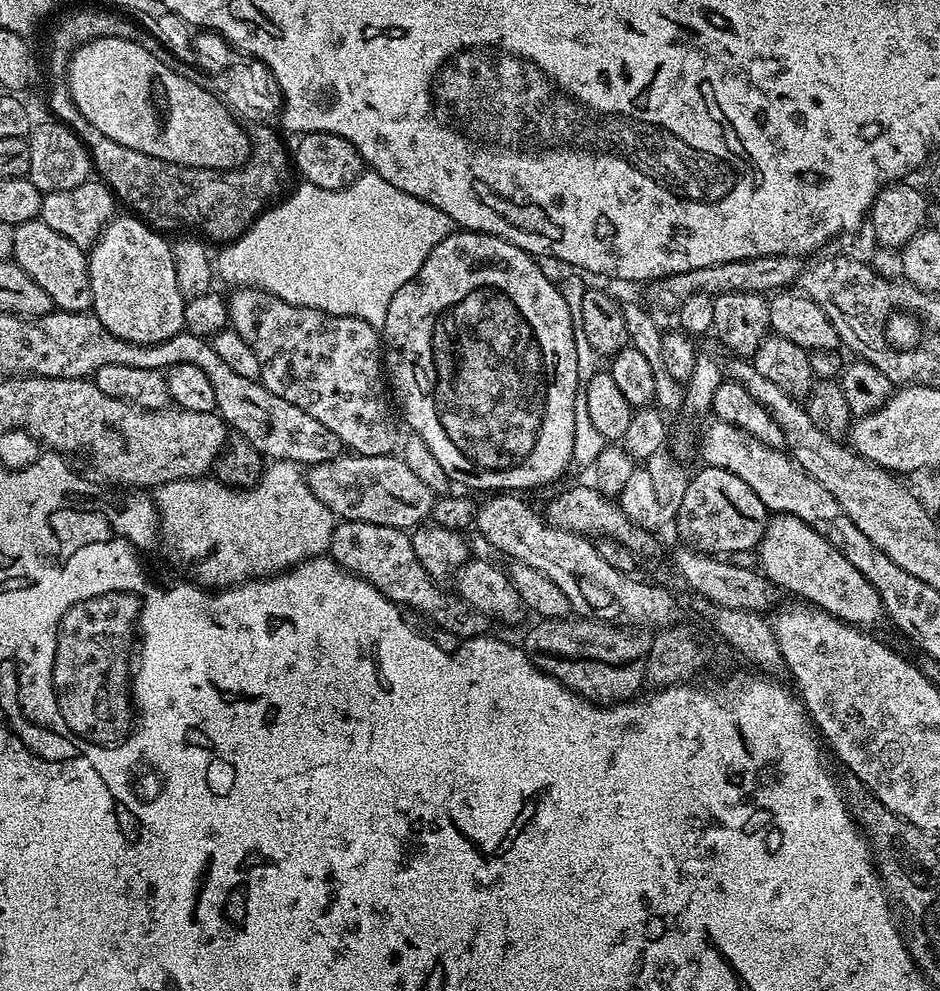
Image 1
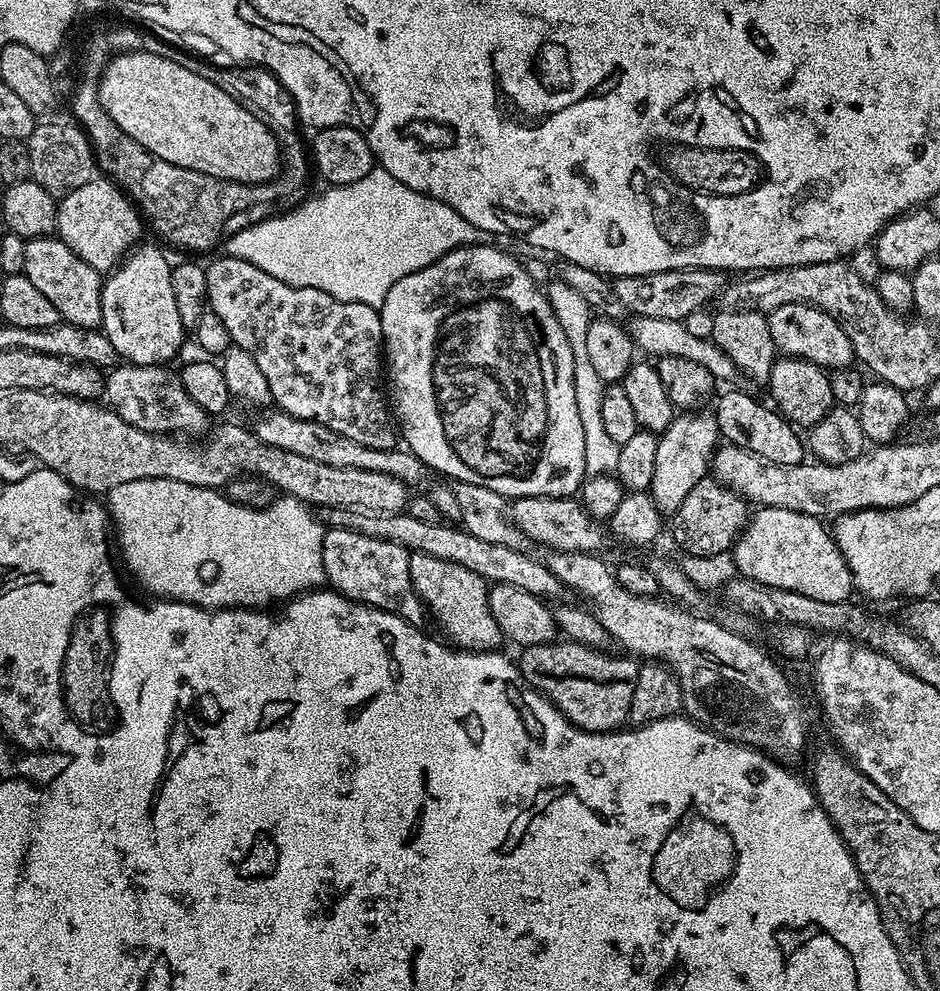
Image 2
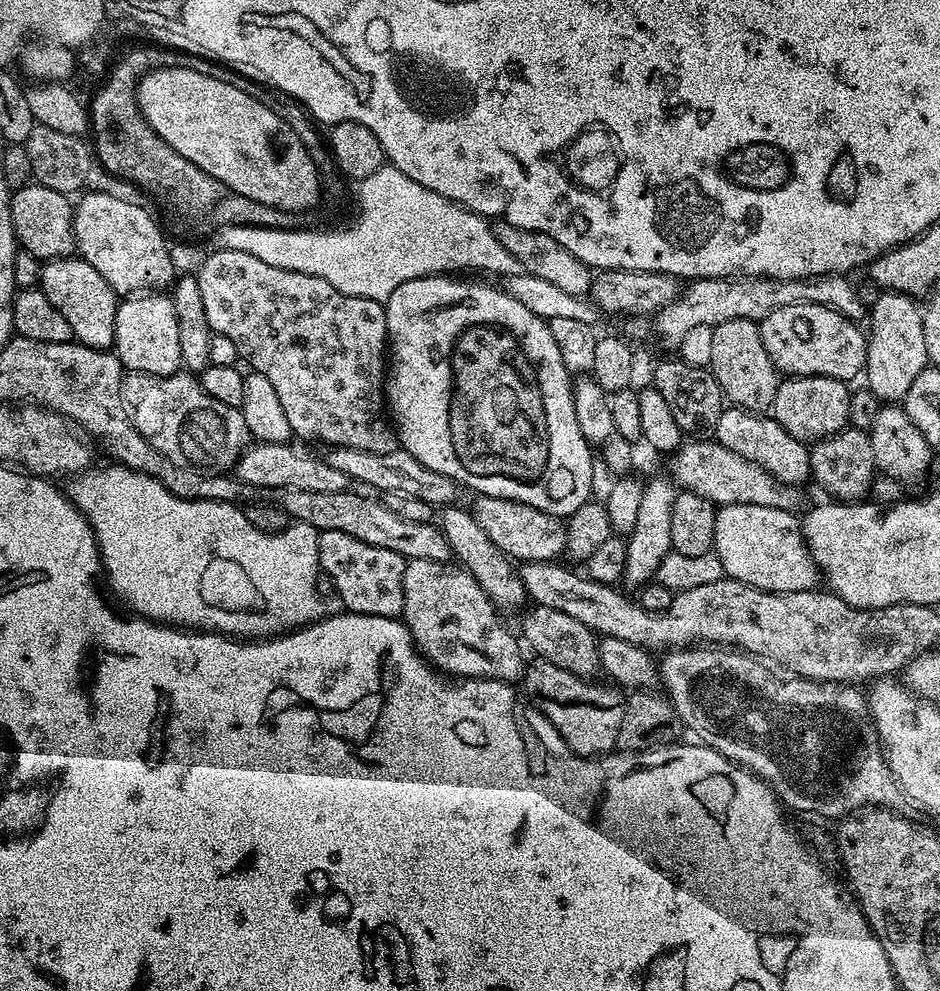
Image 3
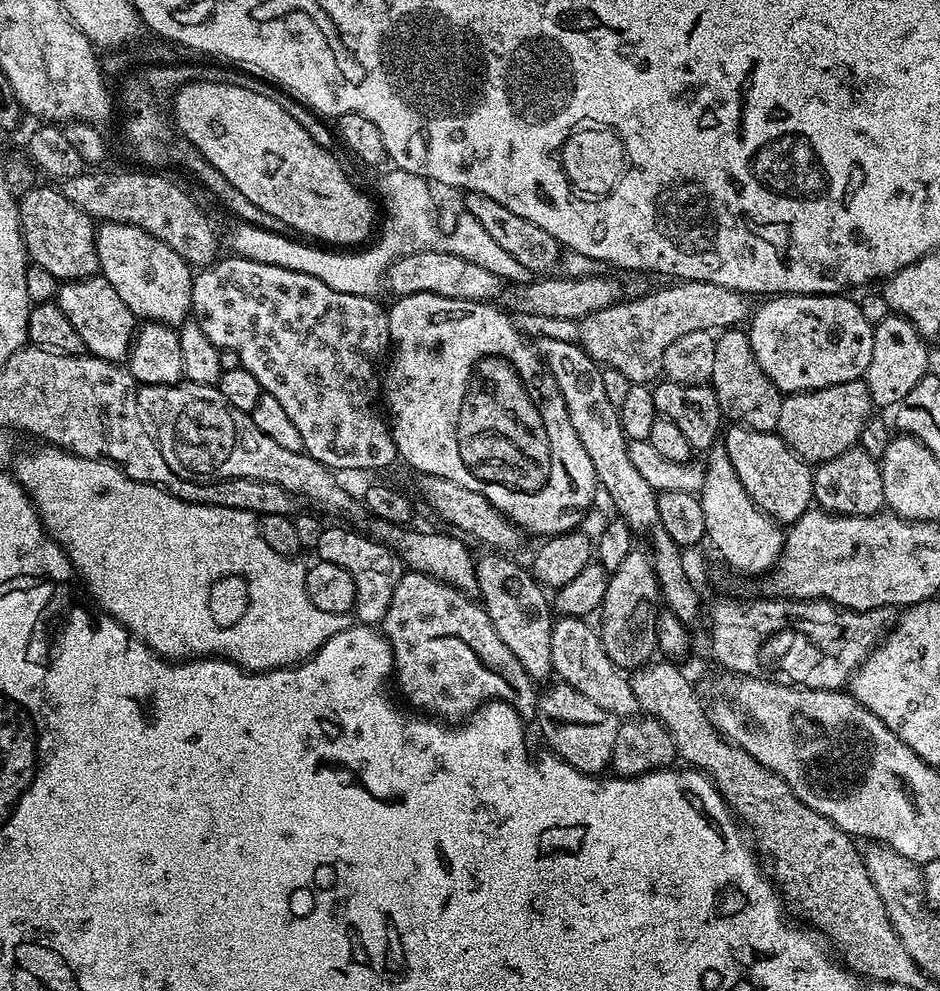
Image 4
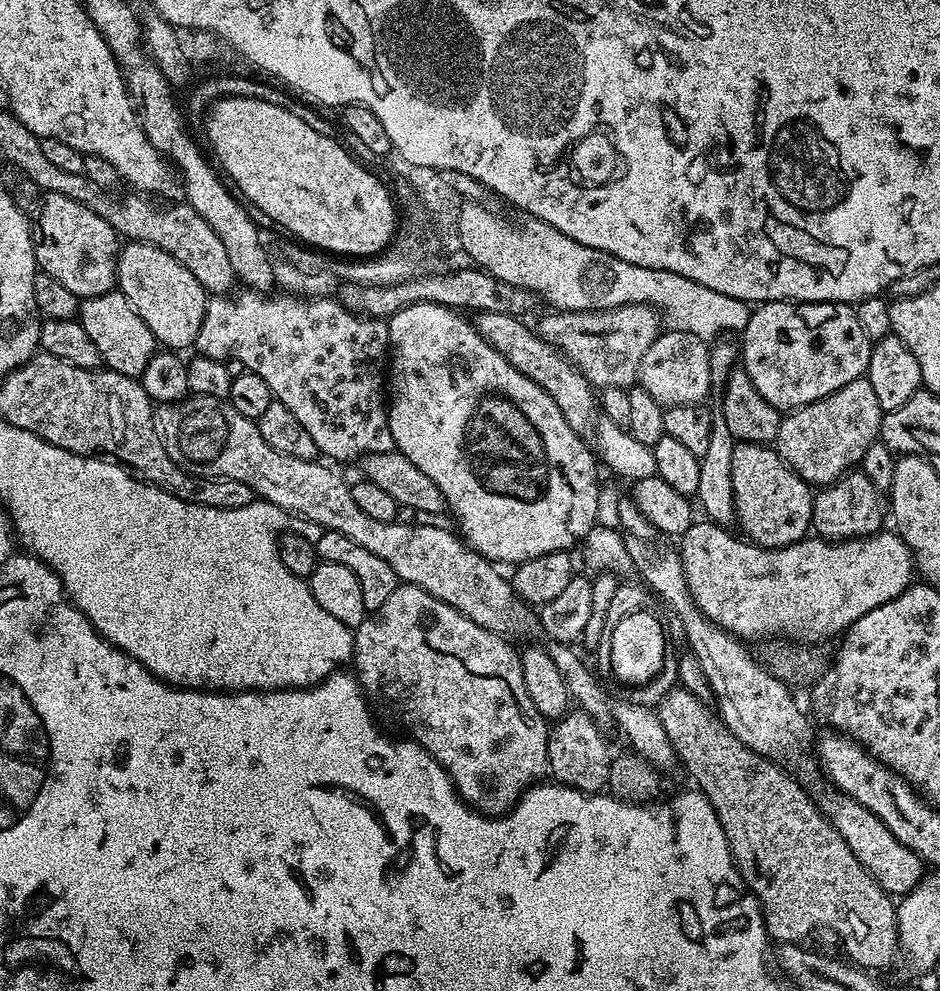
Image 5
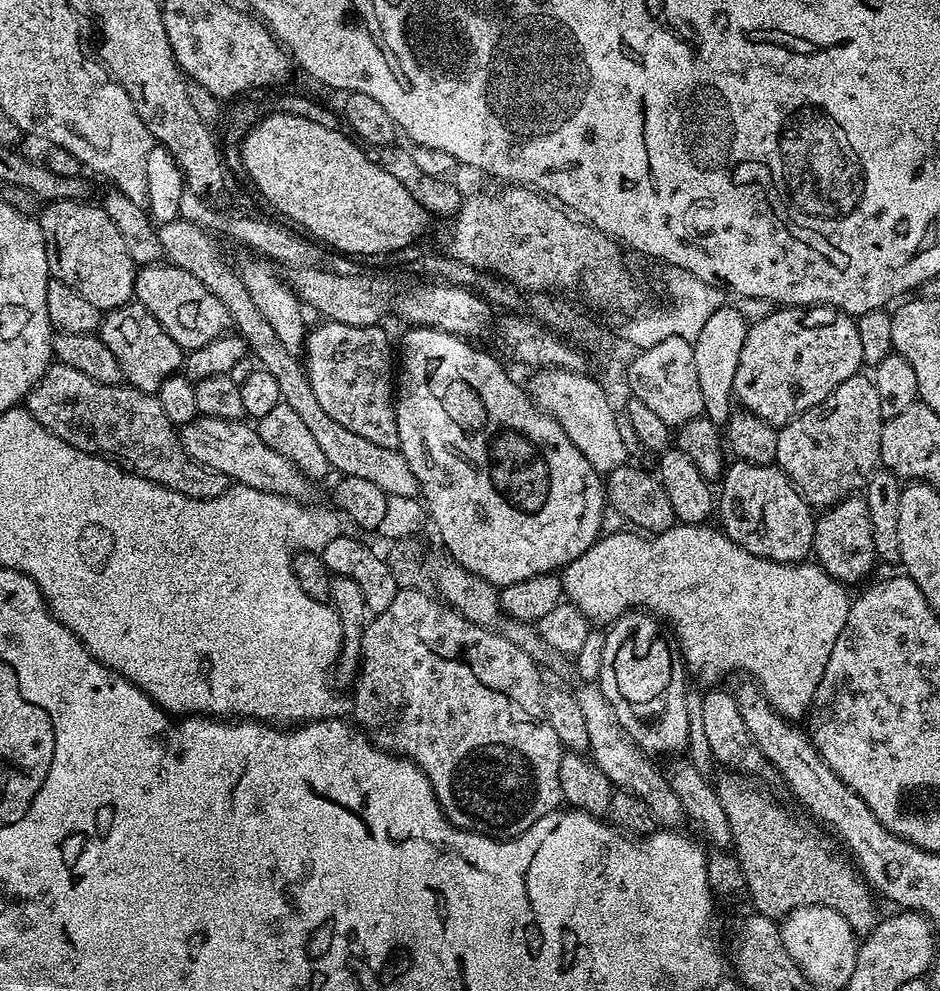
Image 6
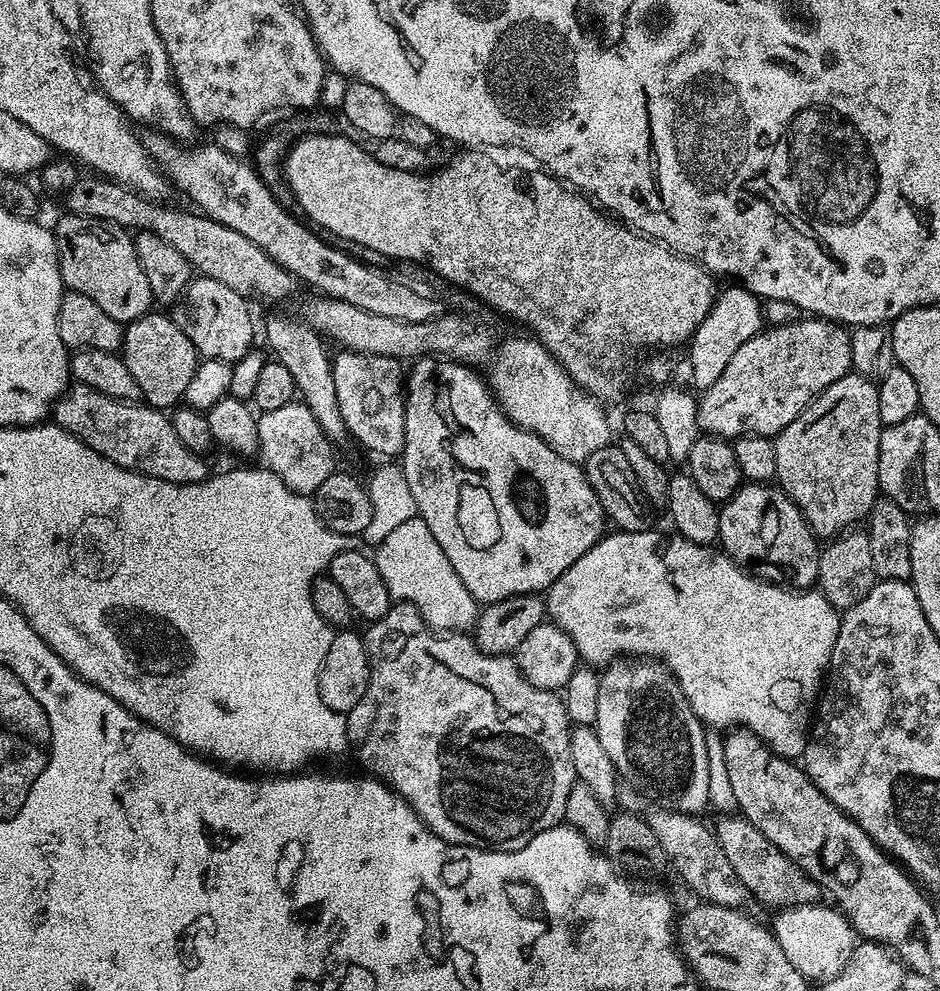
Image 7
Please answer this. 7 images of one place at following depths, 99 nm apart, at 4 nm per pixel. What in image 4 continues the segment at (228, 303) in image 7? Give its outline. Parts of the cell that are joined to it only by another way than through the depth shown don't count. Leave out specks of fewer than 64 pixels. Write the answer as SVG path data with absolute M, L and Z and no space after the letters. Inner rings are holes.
M101 223L96 230L99 275L114 286L118 298L141 321L179 326L192 312L193 269L166 242L158 242L146 230L129 224Z

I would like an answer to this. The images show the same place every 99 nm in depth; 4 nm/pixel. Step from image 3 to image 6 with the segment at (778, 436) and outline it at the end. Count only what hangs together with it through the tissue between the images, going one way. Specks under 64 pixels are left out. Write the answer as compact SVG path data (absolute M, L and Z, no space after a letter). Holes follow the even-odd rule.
M733 459L718 484L718 516L719 512L719 527L742 550L758 558L798 564L812 556L816 516L802 493L776 464Z

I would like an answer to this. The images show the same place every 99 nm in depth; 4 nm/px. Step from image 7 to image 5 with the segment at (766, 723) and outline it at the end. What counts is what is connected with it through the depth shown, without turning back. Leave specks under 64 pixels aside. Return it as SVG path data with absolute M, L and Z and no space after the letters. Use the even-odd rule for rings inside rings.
M708 518L701 519L692 523L678 544L688 589L698 610L710 622L744 642L772 636L768 638L791 638L808 646L815 645L816 640L828 640L847 632L862 614L870 614L882 602L898 598L914 580L912 552L892 530L881 530L875 536L861 536L858 540L833 542L805 538L785 548L762 548L739 535L731 536L727 527Z

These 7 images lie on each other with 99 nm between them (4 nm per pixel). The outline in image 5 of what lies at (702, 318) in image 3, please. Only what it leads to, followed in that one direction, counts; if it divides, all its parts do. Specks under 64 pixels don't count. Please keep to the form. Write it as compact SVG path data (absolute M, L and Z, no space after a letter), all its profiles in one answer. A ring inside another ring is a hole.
M627 304L593 312L552 310L549 313L538 325L540 337L575 364L596 390L633 387L640 375L646 350L650 350L662 331L661 313L651 304Z

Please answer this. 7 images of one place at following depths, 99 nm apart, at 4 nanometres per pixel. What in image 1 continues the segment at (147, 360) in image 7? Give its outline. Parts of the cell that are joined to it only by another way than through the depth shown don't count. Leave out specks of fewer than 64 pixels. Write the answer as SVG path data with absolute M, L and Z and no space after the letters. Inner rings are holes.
M37 218L16 225L12 259L38 282L38 286L42 286L42 290L46 290L46 294L50 294L50 302L59 311L86 312L91 309L92 291L85 249L70 242L70 238L62 238L58 230L50 230L46 222Z

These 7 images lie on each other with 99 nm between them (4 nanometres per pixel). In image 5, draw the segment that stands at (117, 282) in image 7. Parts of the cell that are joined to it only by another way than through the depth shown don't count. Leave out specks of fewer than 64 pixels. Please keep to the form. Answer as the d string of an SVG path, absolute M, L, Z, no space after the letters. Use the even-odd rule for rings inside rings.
M49 192L41 195L34 212L32 245L37 269L58 278L58 282L77 298L101 296L117 287L116 260L122 247L121 237L106 218L82 206L82 202L66 198L66 194Z

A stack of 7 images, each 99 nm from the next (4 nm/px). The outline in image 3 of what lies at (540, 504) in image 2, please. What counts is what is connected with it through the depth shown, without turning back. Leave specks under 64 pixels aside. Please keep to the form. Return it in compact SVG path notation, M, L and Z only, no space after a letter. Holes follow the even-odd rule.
M477 495L475 499L476 501L470 504L473 518L478 522L478 526L482 526L482 530L486 530L490 542L494 542L494 546L498 546L498 550L509 560L556 560L565 553L566 524L561 517L551 516L517 500L482 495Z

